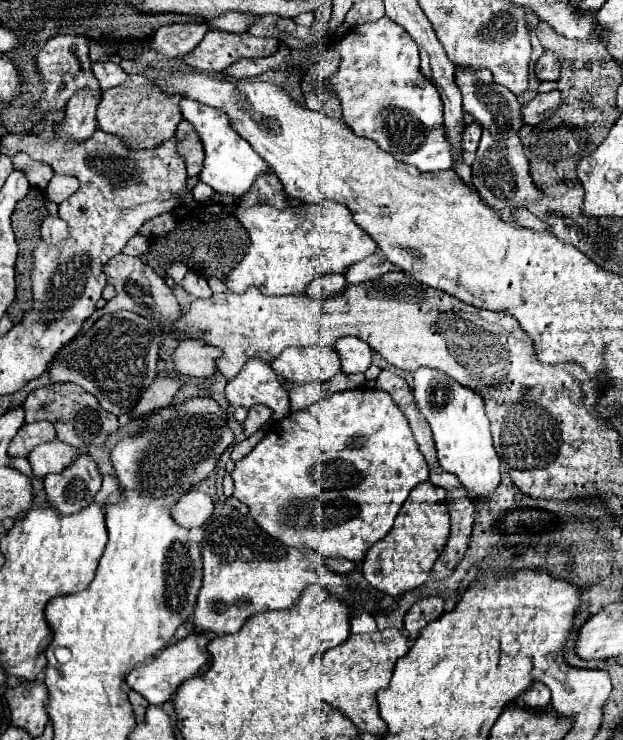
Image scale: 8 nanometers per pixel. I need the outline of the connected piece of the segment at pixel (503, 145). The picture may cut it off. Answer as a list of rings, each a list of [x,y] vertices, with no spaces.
[[[465,67],[455,71],[457,85],[463,95],[463,109],[475,117],[483,125],[481,143],[475,153],[473,169],[473,187],[477,189],[479,197],[491,209],[521,209],[527,207],[543,197],[543,191],[535,185],[529,171],[529,159],[523,153],[523,143],[519,139],[519,129],[523,127],[521,121],[521,103],[517,97],[497,85],[491,77],[491,71],[469,71]]]

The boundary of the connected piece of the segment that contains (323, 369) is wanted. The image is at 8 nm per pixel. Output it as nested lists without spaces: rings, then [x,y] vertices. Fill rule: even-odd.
[[[289,347],[277,359],[271,361],[271,367],[285,379],[295,383],[311,381],[329,381],[335,373],[341,371],[339,355],[333,347]]]

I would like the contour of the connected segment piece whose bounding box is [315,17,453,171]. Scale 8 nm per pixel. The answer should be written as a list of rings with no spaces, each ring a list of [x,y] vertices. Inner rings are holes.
[[[387,17],[377,21],[369,21],[363,25],[355,25],[343,39],[339,39],[333,49],[341,57],[341,65],[337,73],[329,79],[317,81],[315,87],[327,83],[335,91],[343,107],[343,121],[355,131],[359,137],[373,139],[383,151],[393,153],[399,161],[409,163],[421,171],[443,171],[453,165],[449,143],[445,141],[443,131],[443,105],[435,85],[421,73],[419,69],[419,49],[417,43]]]

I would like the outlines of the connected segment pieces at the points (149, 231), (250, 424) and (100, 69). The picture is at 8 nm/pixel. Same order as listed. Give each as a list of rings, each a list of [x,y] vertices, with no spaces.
[[[161,215],[161,217],[153,217],[153,219],[145,221],[143,227],[139,229],[139,233],[141,233],[141,235],[147,235],[147,237],[151,237],[151,235],[165,235],[165,233],[169,233],[173,227],[175,227],[173,215]]]
[[[255,405],[249,409],[249,415],[243,423],[243,429],[245,429],[245,437],[251,437],[257,429],[261,429],[267,421],[271,419],[271,409],[265,407],[265,405]]]
[[[111,61],[93,63],[93,75],[97,77],[97,81],[99,81],[99,85],[101,85],[103,91],[121,85],[127,79],[127,73],[119,65],[115,65]]]

